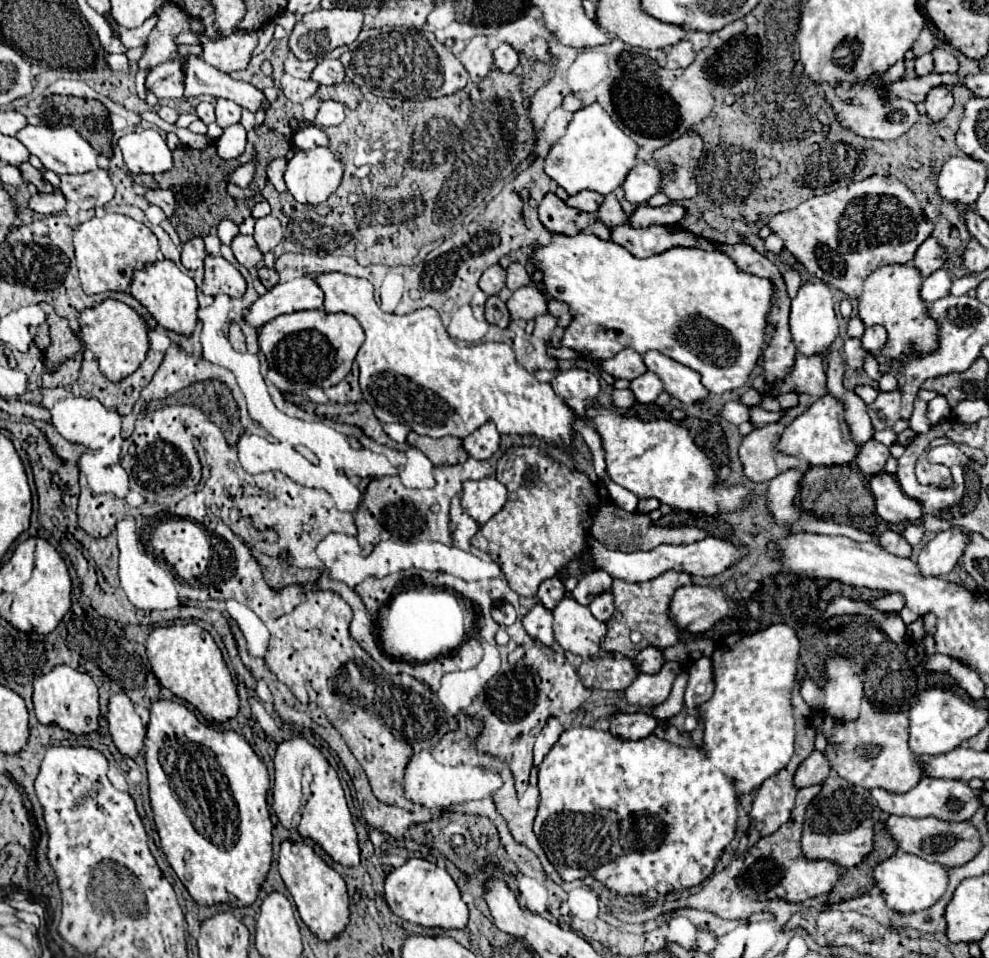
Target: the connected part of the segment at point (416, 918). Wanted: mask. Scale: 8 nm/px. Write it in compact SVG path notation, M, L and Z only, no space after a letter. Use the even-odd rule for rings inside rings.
M411 857L401 867L393 869L385 877L385 899L391 911L409 923L443 929L463 929L467 925L469 911L467 905L461 901L461 893L455 881L445 869L429 863L427 859Z

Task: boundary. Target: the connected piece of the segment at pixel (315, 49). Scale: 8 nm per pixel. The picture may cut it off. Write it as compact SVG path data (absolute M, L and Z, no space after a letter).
M317 9L297 21L293 33L289 35L289 47L297 59L311 59L333 51L335 47L353 43L363 29L363 13L355 9Z

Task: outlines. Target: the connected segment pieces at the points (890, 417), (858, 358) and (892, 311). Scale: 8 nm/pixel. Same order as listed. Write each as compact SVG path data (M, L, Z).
M879 391L877 399L867 407L867 413L871 417L873 429L887 429L893 427L895 421L901 417L901 391Z
M847 339L845 341L845 349L843 349L845 353L845 361L847 361L847 365L851 365L853 369L859 369L861 367L861 363L863 363L863 357L865 357L865 349L861 347L861 341L859 339Z
M887 265L877 271L873 271L863 285L863 295L859 297L859 317L865 325L883 325L887 329L887 343L881 349L881 353L887 357L887 363L903 361L903 355L929 355L935 351L939 343L939 323L931 319L927 303L919 299L919 287L923 283L923 277L919 275L919 269L913 265Z

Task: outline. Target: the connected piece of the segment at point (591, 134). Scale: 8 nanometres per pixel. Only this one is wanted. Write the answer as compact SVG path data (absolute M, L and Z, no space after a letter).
M593 103L573 115L565 135L551 147L545 159L545 173L569 195L577 195L583 189L609 195L623 185L627 171L635 167L637 149L637 143L617 127L609 113L599 103Z

